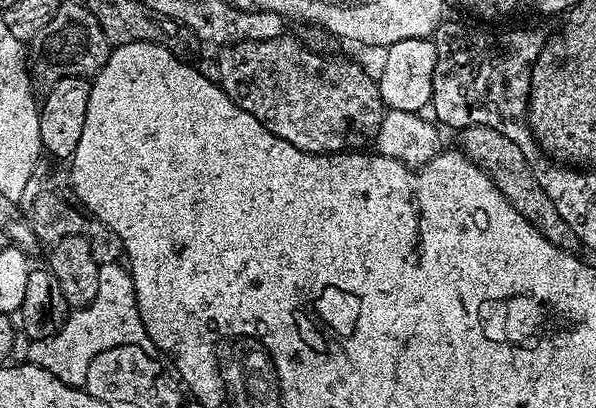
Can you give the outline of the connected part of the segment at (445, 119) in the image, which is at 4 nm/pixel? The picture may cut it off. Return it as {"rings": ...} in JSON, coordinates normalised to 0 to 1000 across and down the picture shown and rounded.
{"rings":[[[747,47],[743,56],[740,56],[738,66],[732,71],[728,96],[732,100],[732,150],[728,152],[728,201],[725,248],[721,252],[721,275],[723,270],[727,275],[723,275],[723,282],[730,287],[730,292],[737,297],[747,316],[752,311],[765,314],[763,319],[777,319],[787,314],[792,304],[822,309],[829,319],[836,319],[842,328],[849,328],[849,338],[856,338],[856,348],[866,350],[869,368],[876,368],[876,377],[883,377],[888,387],[898,385],[898,380],[901,380],[903,363],[893,341],[893,319],[886,311],[883,267],[886,260],[889,191],[893,189],[893,157],[903,142],[903,132],[909,123],[909,113],[916,96],[914,81],[906,81],[899,69],[852,69],[847,78],[817,78],[812,69],[790,69],[785,59],[770,59],[765,49]]]}

